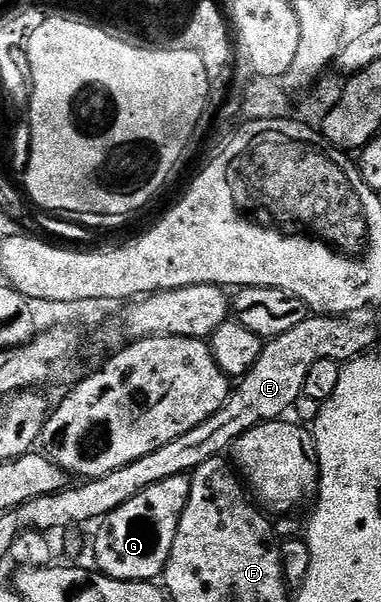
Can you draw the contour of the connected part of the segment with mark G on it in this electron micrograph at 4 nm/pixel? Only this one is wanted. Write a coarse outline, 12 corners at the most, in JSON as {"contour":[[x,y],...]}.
{"contour":[[166,478],[99,521],[98,571],[163,577],[190,498]]}

